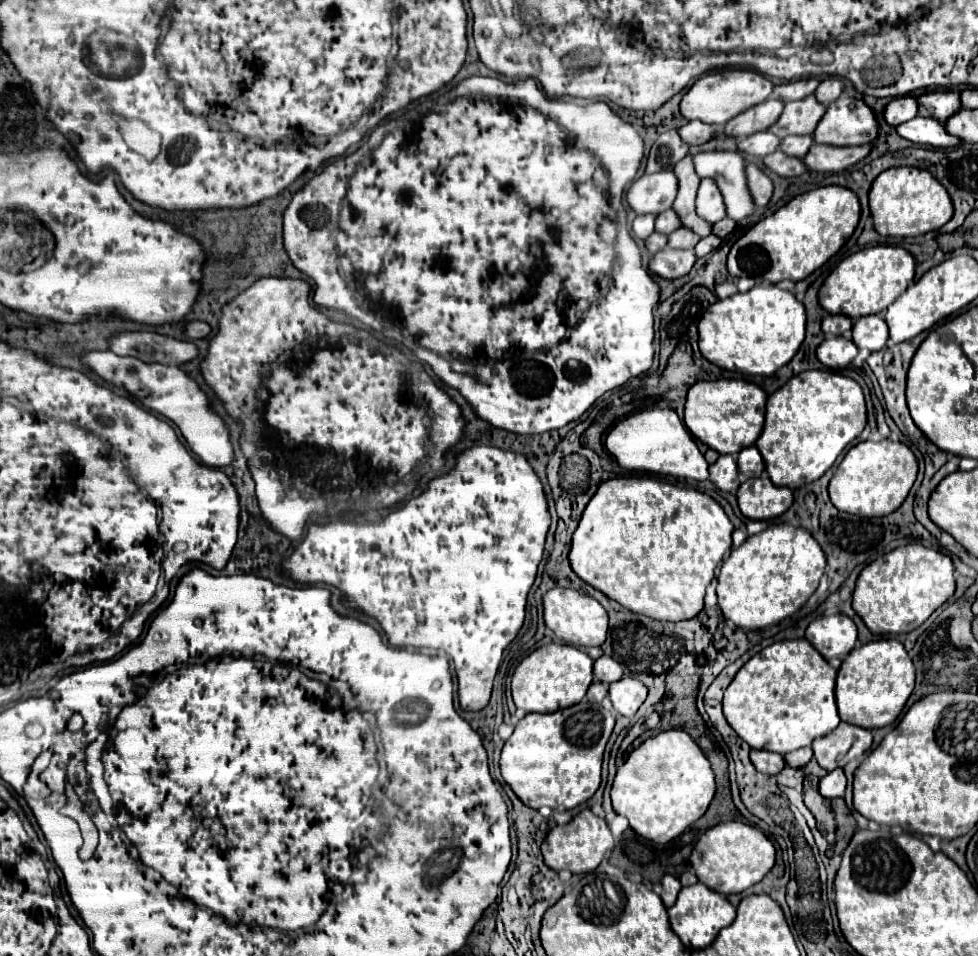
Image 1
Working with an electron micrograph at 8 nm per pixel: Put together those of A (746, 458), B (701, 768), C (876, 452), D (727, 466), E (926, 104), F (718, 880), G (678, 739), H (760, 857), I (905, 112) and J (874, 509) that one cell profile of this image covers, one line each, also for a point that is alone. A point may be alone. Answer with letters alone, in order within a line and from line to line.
A
B G
C J
D
E
F H
I

